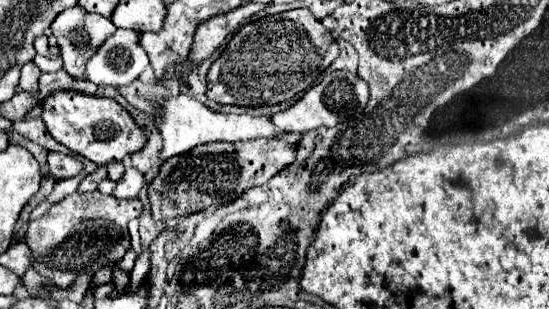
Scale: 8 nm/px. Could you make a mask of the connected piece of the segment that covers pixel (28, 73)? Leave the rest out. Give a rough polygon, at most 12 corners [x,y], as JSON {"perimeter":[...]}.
{"perimeter":[[33,62],[21,68],[19,88],[37,92],[35,74]]}

